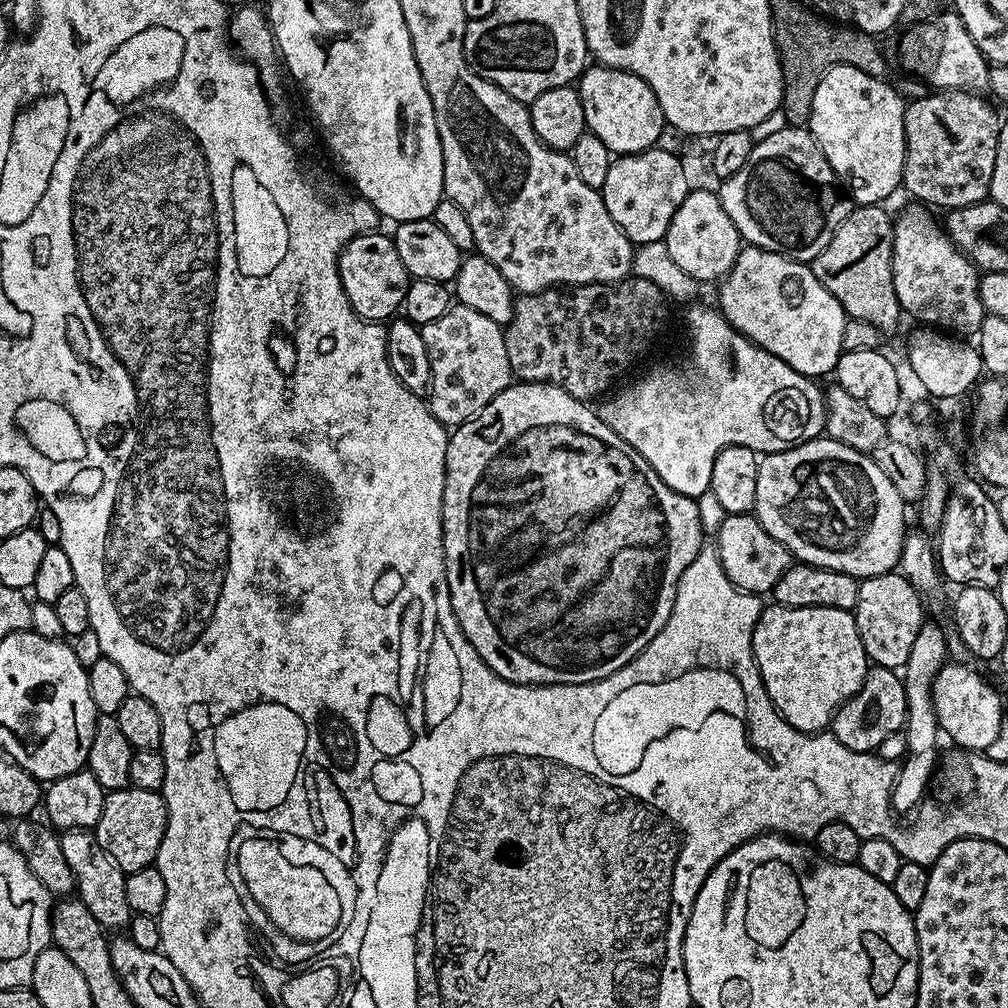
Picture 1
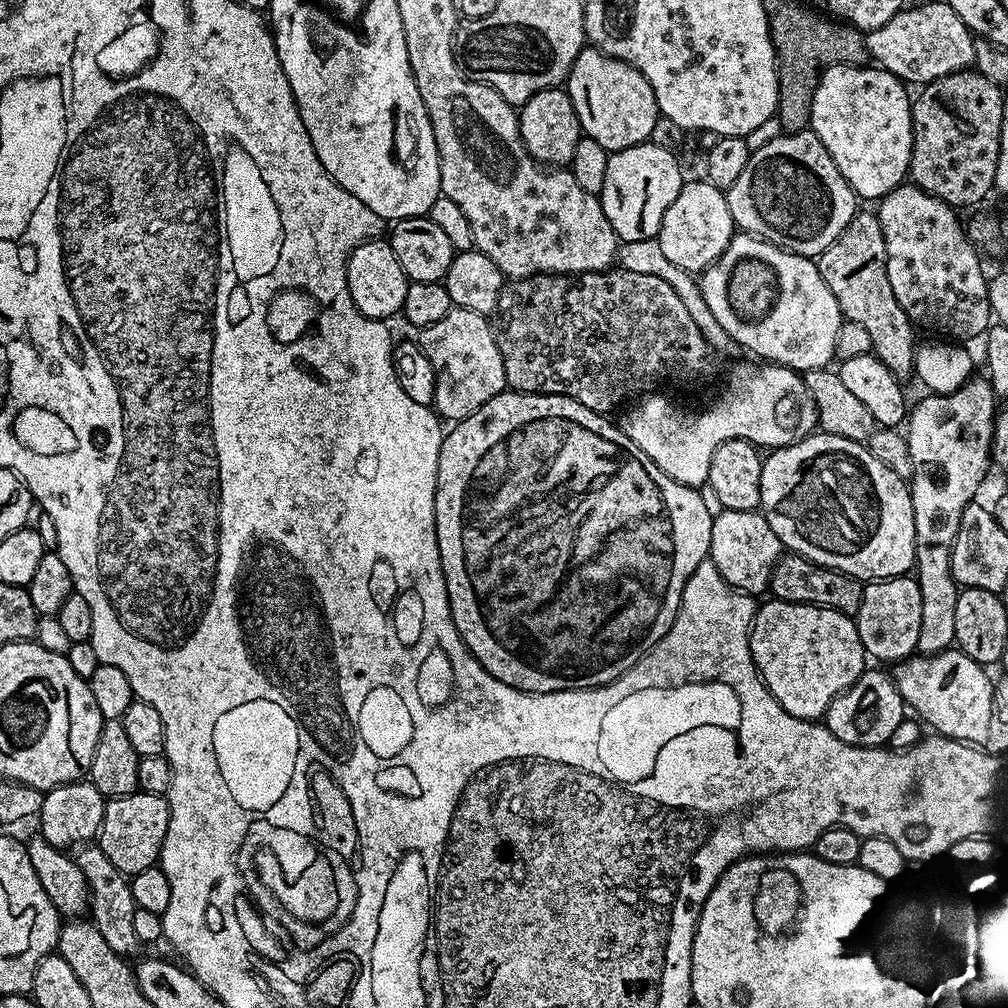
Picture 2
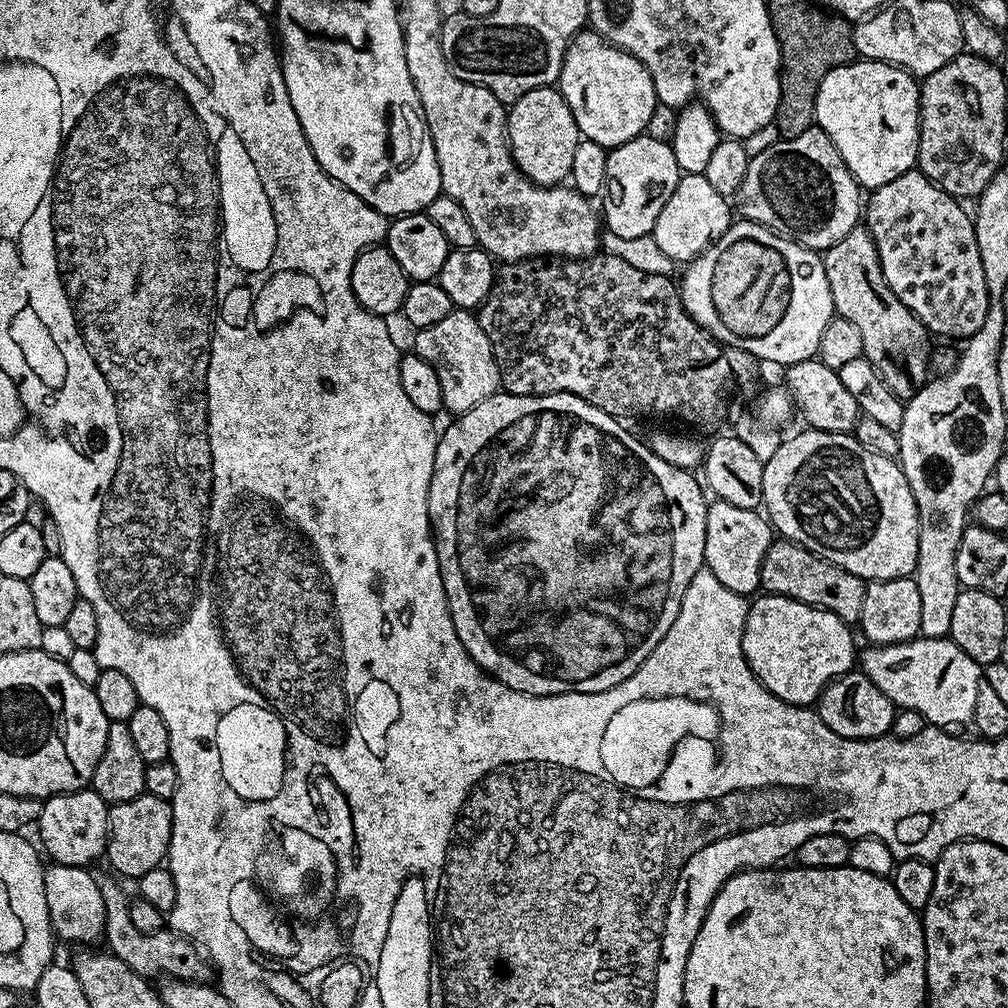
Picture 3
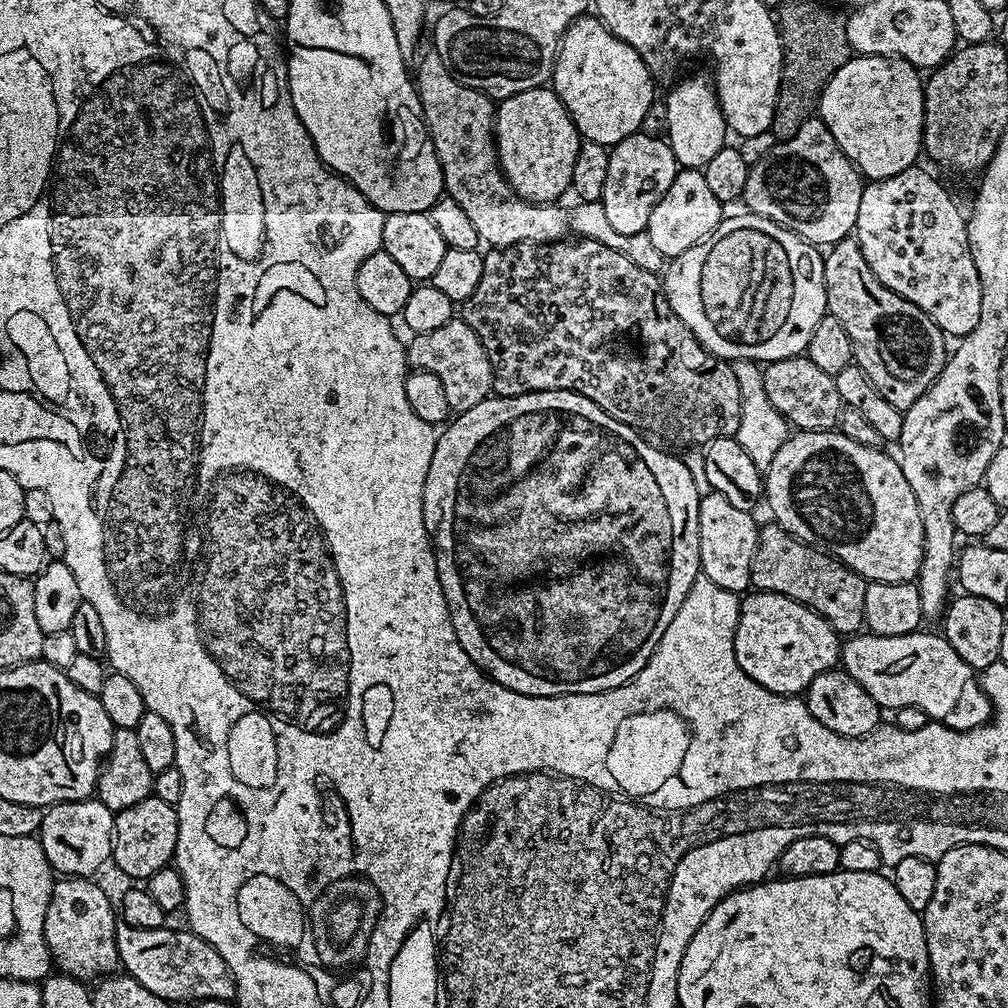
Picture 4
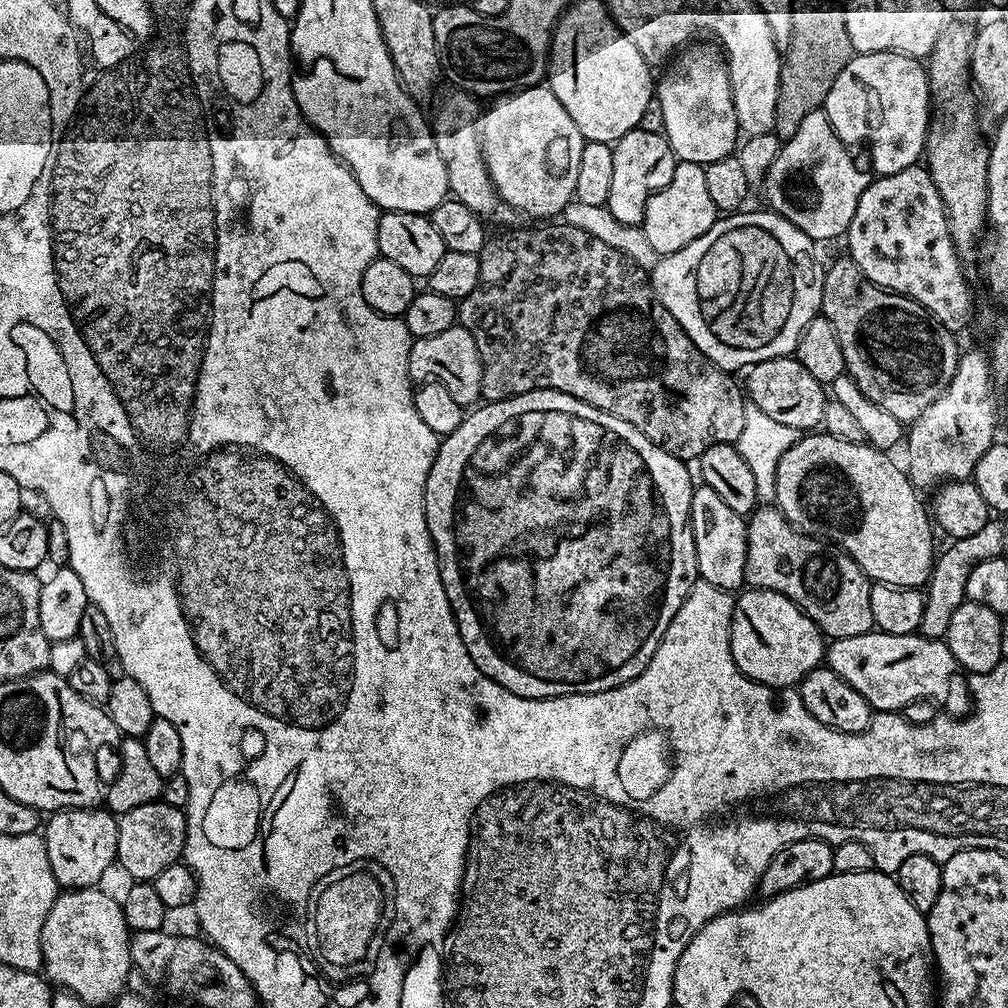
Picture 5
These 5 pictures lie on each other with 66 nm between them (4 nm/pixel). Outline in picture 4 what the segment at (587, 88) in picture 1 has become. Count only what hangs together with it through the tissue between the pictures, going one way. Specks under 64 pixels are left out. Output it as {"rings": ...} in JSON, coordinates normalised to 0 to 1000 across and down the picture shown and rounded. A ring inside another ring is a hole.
{"rings":[[[580,14],[574,16],[556,39],[556,51],[552,53],[552,67],[546,80],[556,100],[567,114],[571,129],[580,140],[600,145],[610,145],[622,135],[630,135],[635,131],[635,122],[641,114],[647,99],[652,98],[653,91],[649,84],[647,70],[637,62],[637,58],[617,38],[613,38],[601,27],[594,16]]]}

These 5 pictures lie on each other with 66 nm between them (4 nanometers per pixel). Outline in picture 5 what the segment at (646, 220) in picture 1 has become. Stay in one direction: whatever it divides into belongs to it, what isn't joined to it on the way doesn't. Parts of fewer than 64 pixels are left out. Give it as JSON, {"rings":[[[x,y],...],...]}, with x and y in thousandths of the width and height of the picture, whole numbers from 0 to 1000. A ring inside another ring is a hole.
{"rings":[[[635,126],[622,131],[617,138],[612,139],[607,152],[609,153],[609,174],[605,181],[605,196],[601,205],[613,220],[638,223],[641,212],[641,200],[665,177],[669,177],[669,169],[673,162],[662,135],[653,132],[642,132]]]}

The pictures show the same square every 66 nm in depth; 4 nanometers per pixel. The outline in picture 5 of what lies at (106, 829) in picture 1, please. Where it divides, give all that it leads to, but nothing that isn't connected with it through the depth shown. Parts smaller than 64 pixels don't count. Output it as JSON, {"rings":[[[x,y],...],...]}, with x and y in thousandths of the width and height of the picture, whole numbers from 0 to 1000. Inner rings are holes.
{"rings":[[[158,793],[145,799],[139,799],[129,804],[127,807],[121,807],[117,810],[115,818],[117,819],[117,839],[115,840],[115,852],[118,860],[123,860],[123,865],[135,875],[154,874],[165,859],[176,856],[182,850],[183,836],[185,835],[185,823],[187,822],[187,811],[184,803],[174,802],[163,797]]]}

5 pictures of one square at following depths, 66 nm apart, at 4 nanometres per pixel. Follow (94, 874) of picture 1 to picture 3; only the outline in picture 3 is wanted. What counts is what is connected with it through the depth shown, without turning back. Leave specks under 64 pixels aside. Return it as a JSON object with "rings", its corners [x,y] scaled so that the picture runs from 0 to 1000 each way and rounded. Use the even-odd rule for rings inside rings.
{"rings":[[[99,873],[99,883],[101,885],[101,895],[106,899],[103,908],[103,928],[101,930],[106,943],[112,944],[129,962],[133,962],[137,967],[144,970],[159,968],[168,972],[186,972],[188,974],[206,974],[211,971],[212,961],[204,951],[203,945],[195,938],[191,937],[186,929],[180,929],[178,925],[170,923],[160,923],[153,927],[141,927],[141,923],[136,923],[133,915],[129,915],[129,889],[119,882],[120,874]]]}

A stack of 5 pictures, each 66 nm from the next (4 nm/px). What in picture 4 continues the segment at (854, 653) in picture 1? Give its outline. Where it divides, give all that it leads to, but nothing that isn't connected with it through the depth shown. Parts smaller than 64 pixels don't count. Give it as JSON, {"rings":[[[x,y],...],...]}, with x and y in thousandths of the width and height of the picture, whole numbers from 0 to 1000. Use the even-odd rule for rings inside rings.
{"rings":[[[746,585],[734,596],[732,621],[728,629],[728,649],[732,653],[732,661],[736,661],[738,668],[748,673],[748,677],[752,677],[760,685],[771,687],[773,690],[793,691],[801,688],[804,677],[808,677],[812,669],[830,662],[834,642],[834,628],[828,627],[819,613],[791,595],[785,595],[771,587]]]}

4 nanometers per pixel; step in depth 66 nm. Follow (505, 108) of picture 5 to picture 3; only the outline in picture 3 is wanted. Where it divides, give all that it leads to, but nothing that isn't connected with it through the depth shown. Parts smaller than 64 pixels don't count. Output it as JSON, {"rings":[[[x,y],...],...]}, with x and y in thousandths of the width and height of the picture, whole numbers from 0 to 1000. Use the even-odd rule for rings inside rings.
{"rings":[[[548,85],[531,87],[515,95],[503,108],[503,113],[504,144],[508,147],[508,156],[516,167],[516,172],[529,183],[559,184],[566,176],[569,165],[569,145],[573,145],[573,141],[577,137],[573,125],[569,121],[569,113],[563,102],[560,100],[560,94]]]}

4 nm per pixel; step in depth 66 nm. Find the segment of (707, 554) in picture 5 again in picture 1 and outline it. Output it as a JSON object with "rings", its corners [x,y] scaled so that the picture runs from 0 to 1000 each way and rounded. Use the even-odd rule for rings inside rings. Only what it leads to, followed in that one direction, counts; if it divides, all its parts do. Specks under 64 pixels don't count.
{"rings":[[[739,510],[737,512],[719,511],[718,517],[708,530],[708,543],[714,551],[716,565],[724,573],[724,577],[736,587],[743,589],[762,589],[780,569],[780,565],[786,563],[788,553],[776,538],[772,538],[752,519],[749,511]]]}

